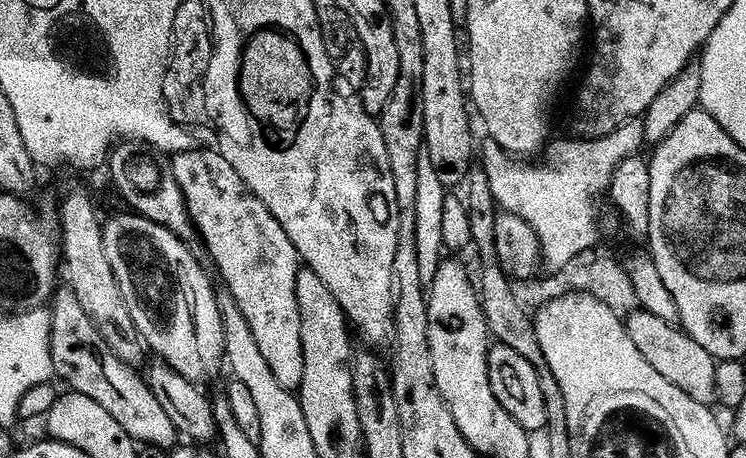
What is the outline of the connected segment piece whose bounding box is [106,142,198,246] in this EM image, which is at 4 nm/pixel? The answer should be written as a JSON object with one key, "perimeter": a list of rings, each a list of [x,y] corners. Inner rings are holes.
{"perimeter":[[[120,142],[111,149],[107,157],[108,172],[112,175],[112,184],[133,213],[152,219],[171,230],[178,239],[192,246],[197,243],[198,233],[188,213],[188,203],[184,200],[176,175],[172,173],[171,163],[159,151],[153,150],[143,142]]]}

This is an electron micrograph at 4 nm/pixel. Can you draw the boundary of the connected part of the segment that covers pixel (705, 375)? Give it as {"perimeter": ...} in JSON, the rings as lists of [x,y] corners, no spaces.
{"perimeter":[[[637,307],[635,310],[627,313],[626,325],[628,336],[633,339],[638,350],[645,356],[647,362],[650,362],[650,366],[654,366],[654,370],[658,374],[662,374],[662,378],[668,380],[669,385],[673,389],[679,389],[691,401],[697,400],[707,406],[711,405],[717,399],[715,382],[717,361],[709,352],[702,350],[702,346],[698,346],[698,342],[691,340],[683,327],[677,326],[670,321],[663,321],[662,318],[658,318],[657,314],[652,314],[650,310],[641,307]]]}

